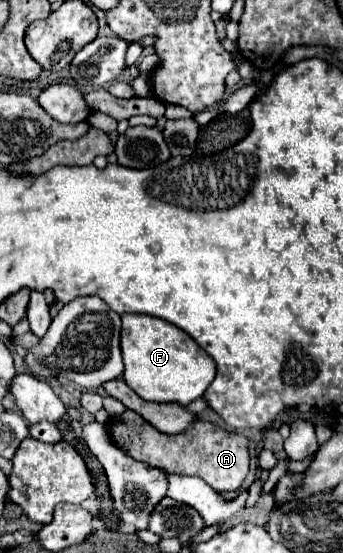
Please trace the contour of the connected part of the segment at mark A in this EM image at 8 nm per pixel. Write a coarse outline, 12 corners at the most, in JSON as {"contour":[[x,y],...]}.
{"contour":[[134,411],[108,421],[126,455],[218,493],[248,475],[248,439],[210,421],[166,435]]}

